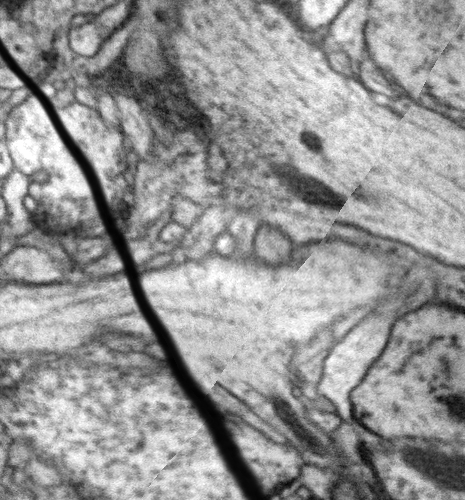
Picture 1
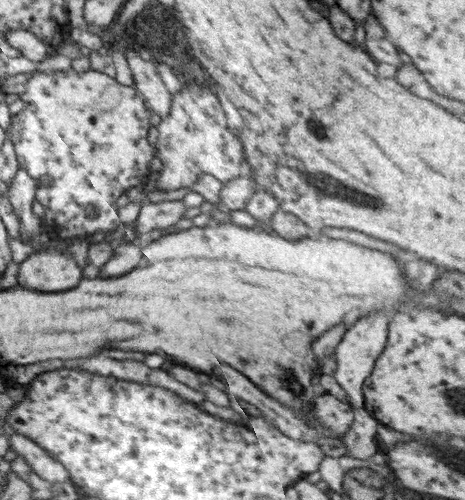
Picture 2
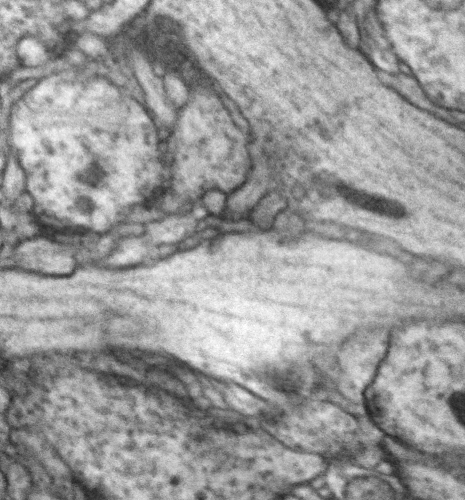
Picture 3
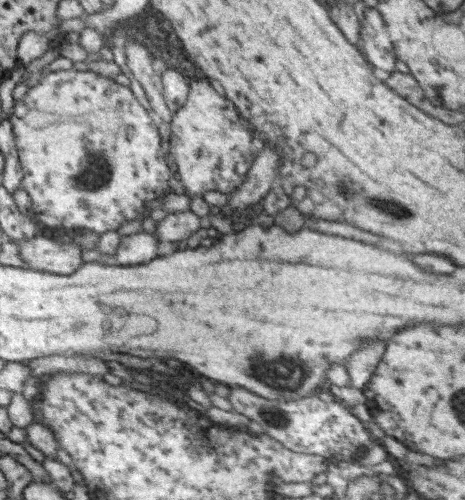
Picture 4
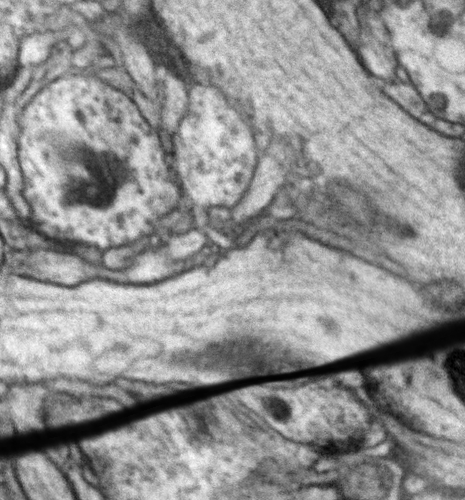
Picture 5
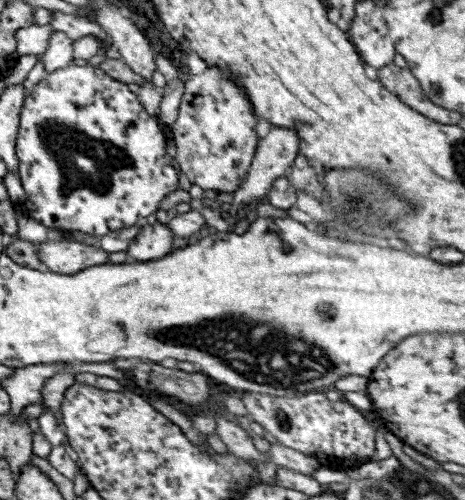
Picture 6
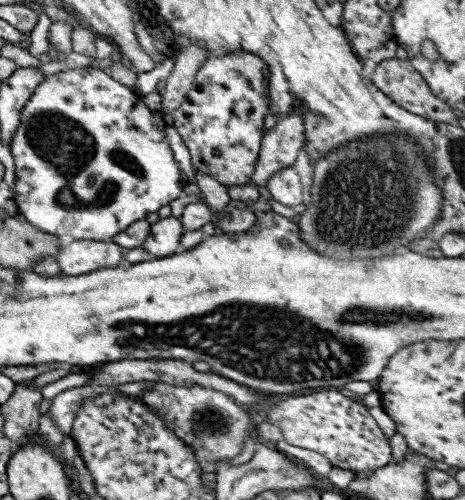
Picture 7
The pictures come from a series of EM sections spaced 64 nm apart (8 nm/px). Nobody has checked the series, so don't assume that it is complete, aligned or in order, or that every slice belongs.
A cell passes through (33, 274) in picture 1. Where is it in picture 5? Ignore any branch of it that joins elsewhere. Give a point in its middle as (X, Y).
(60, 267)

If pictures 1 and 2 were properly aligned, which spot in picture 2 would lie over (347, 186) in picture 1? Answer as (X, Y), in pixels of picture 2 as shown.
(356, 177)

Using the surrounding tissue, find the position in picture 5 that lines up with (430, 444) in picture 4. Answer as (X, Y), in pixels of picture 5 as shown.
(426, 420)

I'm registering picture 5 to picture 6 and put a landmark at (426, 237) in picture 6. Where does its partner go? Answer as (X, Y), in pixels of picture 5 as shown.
(431, 265)

